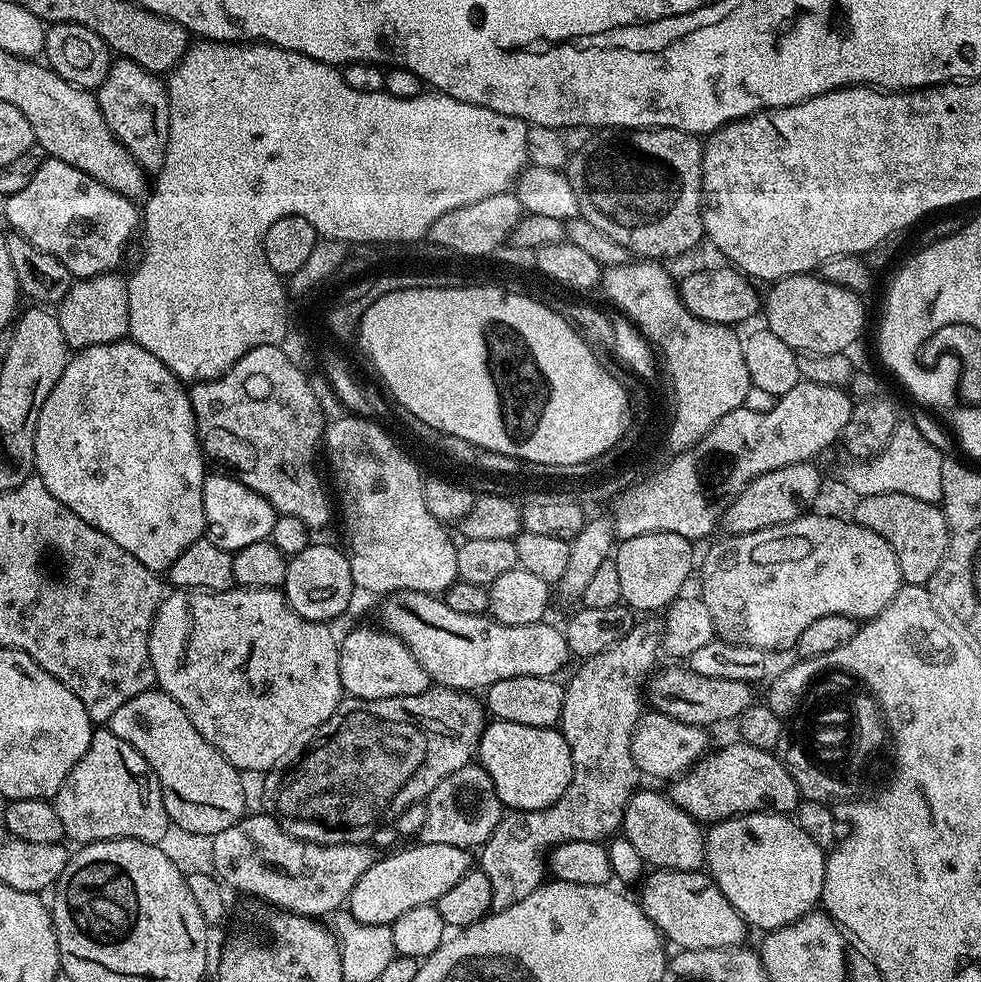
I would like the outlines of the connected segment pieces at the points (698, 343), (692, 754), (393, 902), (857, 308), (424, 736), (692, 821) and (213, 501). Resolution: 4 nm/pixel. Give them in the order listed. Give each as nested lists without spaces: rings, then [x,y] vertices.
[[[629,262],[609,268],[602,276],[602,289],[616,303],[615,307],[624,313],[642,332],[648,343],[662,357],[662,364],[668,367],[668,376],[672,379],[672,388],[676,391],[676,421],[668,424],[666,431],[672,436],[672,444],[683,450],[693,448],[705,434],[730,410],[744,407],[746,394],[752,389],[750,370],[746,370],[744,345],[741,337],[735,336],[733,329],[727,324],[706,322],[702,318],[694,318],[680,297],[680,289],[660,262]]]
[[[655,710],[645,711],[632,735],[632,757],[637,772],[645,777],[653,776],[654,779],[665,782],[671,782],[685,775],[705,759],[709,751],[708,734],[710,734],[708,728],[678,722],[678,718],[670,718]]]
[[[416,842],[413,848],[393,851],[381,855],[358,878],[354,890],[346,901],[347,911],[360,923],[392,925],[406,910],[414,910],[414,906],[435,904],[458,878],[470,871],[474,860],[469,849],[458,846],[442,846],[441,844],[425,844]]]
[[[805,274],[803,276],[787,276],[775,281],[772,288],[766,292],[766,299],[762,304],[763,315],[768,315],[767,331],[773,332],[786,346],[796,349],[797,353],[834,354],[848,352],[851,344],[860,336],[864,328],[864,304],[859,295],[842,286],[834,286],[819,274]]]
[[[429,687],[428,691],[413,696],[399,696],[398,698],[378,698],[377,700],[358,700],[355,698],[341,699],[340,705],[334,714],[320,729],[307,741],[308,749],[300,756],[300,761],[285,774],[284,777],[268,774],[263,777],[264,796],[272,800],[271,815],[290,834],[299,840],[314,842],[315,844],[363,844],[367,845],[372,835],[384,825],[391,825],[406,810],[406,806],[427,801],[429,794],[434,790],[442,778],[454,774],[454,770],[462,770],[467,764],[473,763],[480,746],[480,735],[486,727],[486,708],[483,703],[476,701],[475,695],[466,692],[457,692],[454,688]]]
[[[636,791],[624,811],[622,834],[633,844],[634,850],[638,850],[638,854],[642,854],[645,865],[651,866],[653,869],[665,872],[699,872],[705,867],[708,858],[705,829],[699,820],[678,807],[671,795],[664,793],[663,796],[660,792]]]
[[[231,474],[224,476],[205,475],[202,490],[202,510],[204,511],[204,530],[206,539],[214,542],[214,546],[222,546],[227,552],[242,550],[242,546],[250,546],[253,542],[269,539],[274,530],[277,511],[250,486],[237,480]]]

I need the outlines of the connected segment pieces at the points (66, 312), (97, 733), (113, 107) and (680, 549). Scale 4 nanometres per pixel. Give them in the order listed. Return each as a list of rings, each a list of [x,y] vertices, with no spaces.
[[[105,274],[80,278],[62,298],[55,309],[58,322],[64,331],[69,349],[79,350],[90,346],[102,346],[115,340],[123,340],[129,335],[130,298],[125,277],[120,274]]]
[[[106,726],[93,731],[86,754],[82,754],[74,770],[66,774],[66,782],[62,782],[54,803],[65,837],[72,839],[76,846],[103,840],[137,840],[159,845],[170,829],[154,770],[130,742],[122,742],[122,738]]]
[[[116,58],[109,63],[106,78],[100,83],[95,97],[100,103],[106,126],[131,154],[136,165],[148,174],[159,172],[166,158],[170,130],[170,106],[165,81],[157,73],[146,71],[133,60]]]
[[[665,532],[638,534],[629,540],[620,540],[614,548],[614,559],[618,566],[623,603],[637,613],[659,613],[667,609],[685,591],[684,583],[692,572],[692,548],[693,541],[682,538],[682,534]]]

